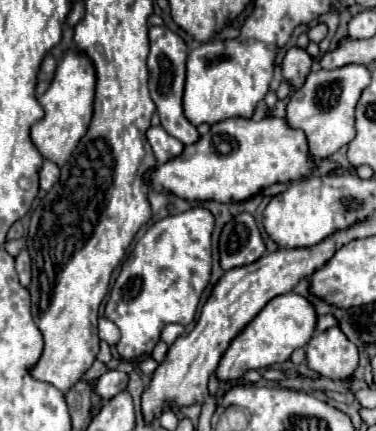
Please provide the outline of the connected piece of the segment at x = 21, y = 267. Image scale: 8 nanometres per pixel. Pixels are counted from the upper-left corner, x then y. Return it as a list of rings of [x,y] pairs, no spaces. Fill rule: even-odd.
[[[20,250],[20,254],[16,256],[16,272],[18,272],[20,284],[28,288],[28,284],[30,284],[30,256],[26,250]]]

